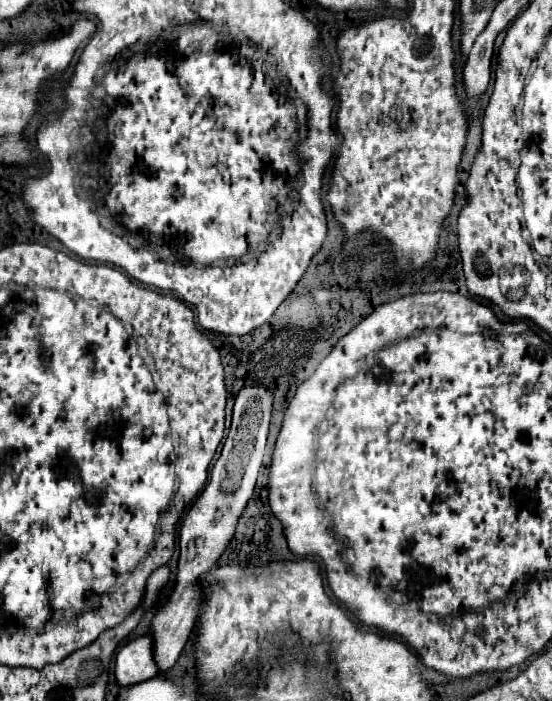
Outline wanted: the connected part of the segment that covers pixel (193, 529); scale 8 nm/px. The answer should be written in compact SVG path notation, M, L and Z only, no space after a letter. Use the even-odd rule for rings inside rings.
M253 384L243 386L243 390L235 398L233 422L223 442L221 456L211 470L211 478L179 526L177 582L167 600L157 606L149 628L149 636L153 638L153 660L159 674L175 666L195 626L195 602L199 602L199 574L205 574L207 570L211 570L211 566L217 564L219 556L225 552L229 540L233 538L237 518L243 514L249 498L253 496L255 480L265 454L271 408L273 394L267 388Z

